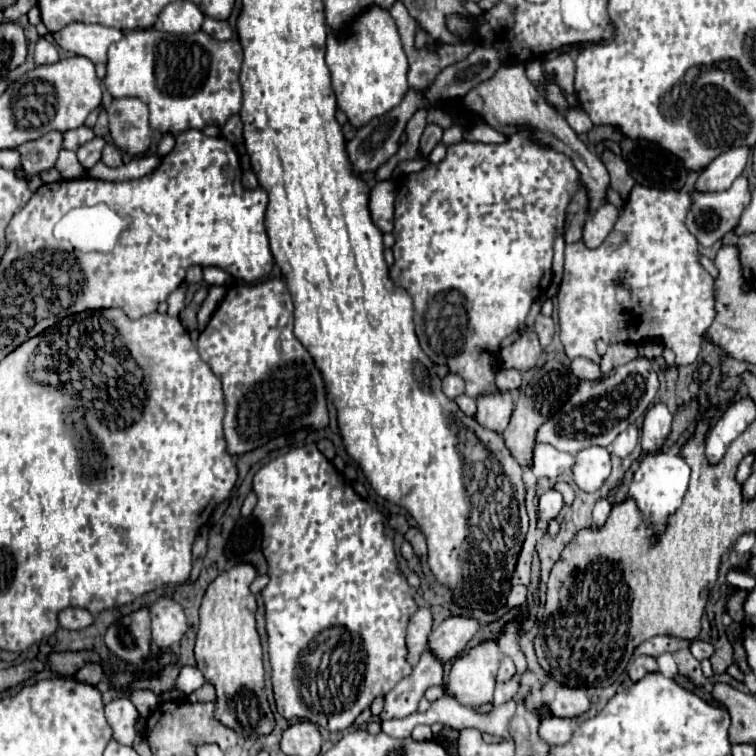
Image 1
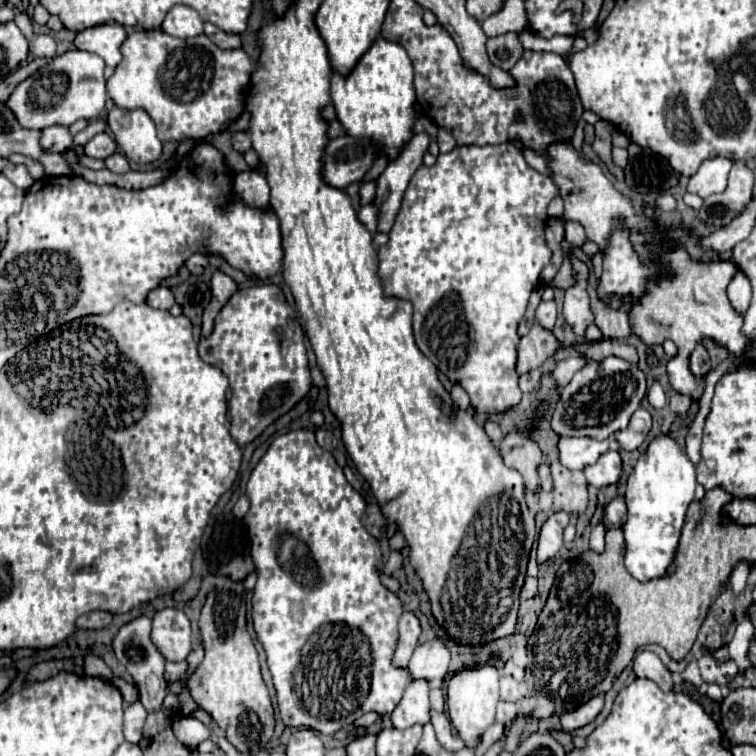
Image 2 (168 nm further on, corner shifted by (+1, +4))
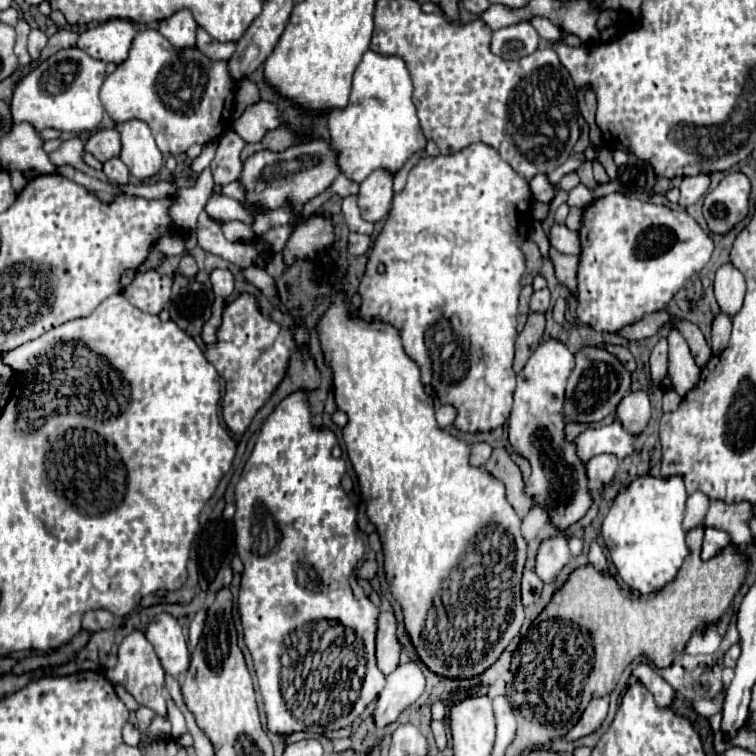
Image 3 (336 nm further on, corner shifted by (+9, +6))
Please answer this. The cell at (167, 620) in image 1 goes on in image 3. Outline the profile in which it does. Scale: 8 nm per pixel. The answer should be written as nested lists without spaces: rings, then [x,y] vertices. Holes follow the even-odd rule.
[[[159,613],[145,631],[165,673],[179,677],[189,669],[189,649],[181,625],[169,613]]]

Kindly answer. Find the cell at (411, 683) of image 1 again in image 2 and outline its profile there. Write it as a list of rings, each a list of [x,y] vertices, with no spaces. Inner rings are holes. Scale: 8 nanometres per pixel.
[[[411,681],[407,685],[401,703],[391,713],[391,721],[397,729],[409,729],[413,725],[425,725],[431,721],[427,681]]]

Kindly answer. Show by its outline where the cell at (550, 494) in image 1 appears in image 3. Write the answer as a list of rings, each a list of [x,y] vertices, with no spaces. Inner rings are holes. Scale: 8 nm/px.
[[[563,533],[551,537],[551,539],[543,539],[539,549],[537,549],[537,557],[535,557],[535,573],[541,577],[541,581],[551,581],[555,579],[555,575],[563,569],[563,565],[569,561],[571,553],[567,547],[567,539]]]

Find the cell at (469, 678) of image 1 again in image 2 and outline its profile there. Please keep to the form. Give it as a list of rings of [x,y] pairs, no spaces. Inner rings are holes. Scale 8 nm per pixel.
[[[485,665],[485,667],[463,669],[449,679],[449,685],[447,685],[449,719],[451,719],[451,725],[457,729],[457,735],[471,749],[477,747],[483,733],[497,721],[495,709],[499,703],[499,677],[501,677],[501,673],[497,667]]]

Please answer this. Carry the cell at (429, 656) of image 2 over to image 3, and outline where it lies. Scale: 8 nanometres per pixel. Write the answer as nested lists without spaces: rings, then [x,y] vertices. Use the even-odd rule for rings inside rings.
[[[421,661],[401,663],[387,677],[387,683],[377,699],[377,707],[373,713],[377,727],[393,723],[407,705],[411,705],[419,699],[419,695],[423,691],[425,691],[423,663]]]

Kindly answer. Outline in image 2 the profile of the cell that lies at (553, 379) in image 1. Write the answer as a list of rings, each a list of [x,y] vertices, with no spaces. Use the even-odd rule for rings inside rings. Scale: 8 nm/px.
[[[513,431],[501,441],[499,453],[501,453],[501,459],[507,467],[517,469],[523,475],[525,489],[535,493],[539,489],[537,467],[541,465],[539,445],[529,435]]]

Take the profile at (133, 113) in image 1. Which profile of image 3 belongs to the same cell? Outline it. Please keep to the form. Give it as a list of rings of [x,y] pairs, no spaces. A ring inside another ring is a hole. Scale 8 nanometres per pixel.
[[[139,119],[123,121],[115,125],[121,137],[121,161],[127,165],[129,173],[137,179],[147,179],[155,175],[163,163],[161,151],[149,131],[149,125]]]

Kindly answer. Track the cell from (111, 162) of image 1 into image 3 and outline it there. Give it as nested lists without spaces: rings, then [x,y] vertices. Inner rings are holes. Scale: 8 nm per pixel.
[[[113,157],[113,159],[105,161],[103,163],[103,173],[109,181],[117,181],[117,183],[127,183],[129,181],[129,171],[119,157]]]

